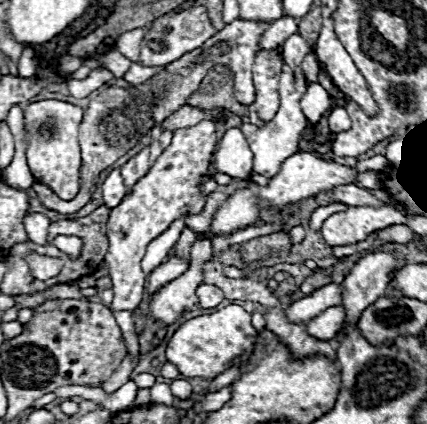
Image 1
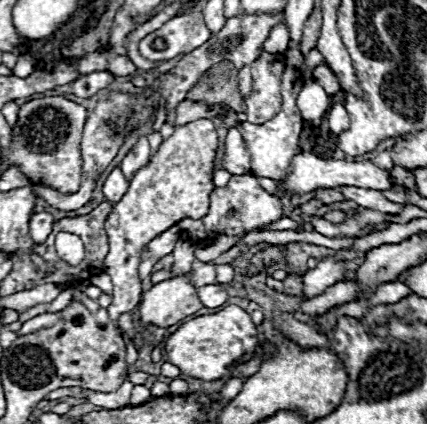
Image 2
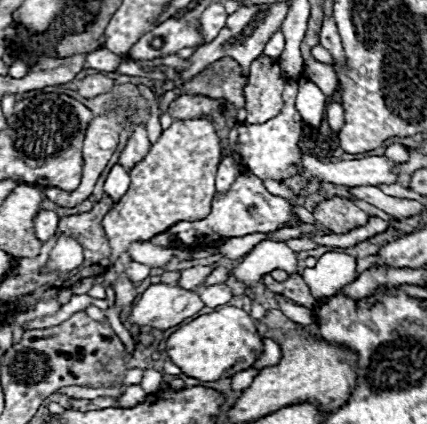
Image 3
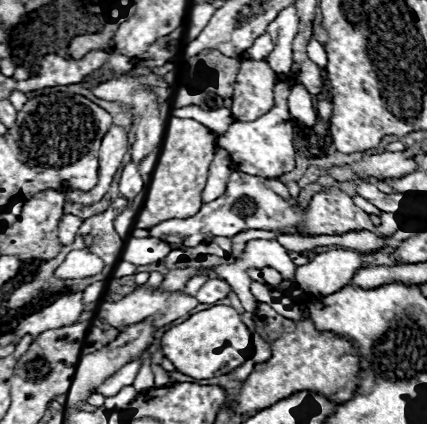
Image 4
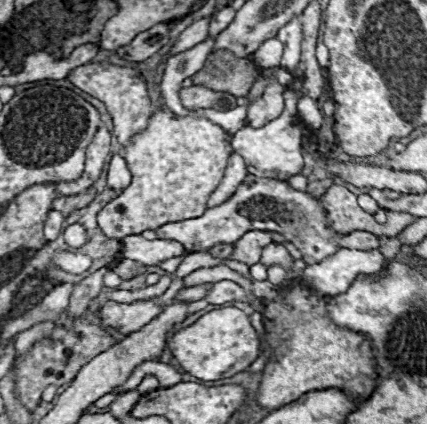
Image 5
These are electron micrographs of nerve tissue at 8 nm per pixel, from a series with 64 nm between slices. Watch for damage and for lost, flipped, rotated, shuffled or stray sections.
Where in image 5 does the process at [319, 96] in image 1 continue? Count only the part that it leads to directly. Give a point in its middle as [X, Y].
[312, 116]

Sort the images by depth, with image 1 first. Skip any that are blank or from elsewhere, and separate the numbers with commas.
1, 2, 3, 4, 5

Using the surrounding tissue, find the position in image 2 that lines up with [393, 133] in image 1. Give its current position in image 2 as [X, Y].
[393, 133]

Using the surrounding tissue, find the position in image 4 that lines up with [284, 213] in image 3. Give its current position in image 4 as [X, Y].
[276, 211]

